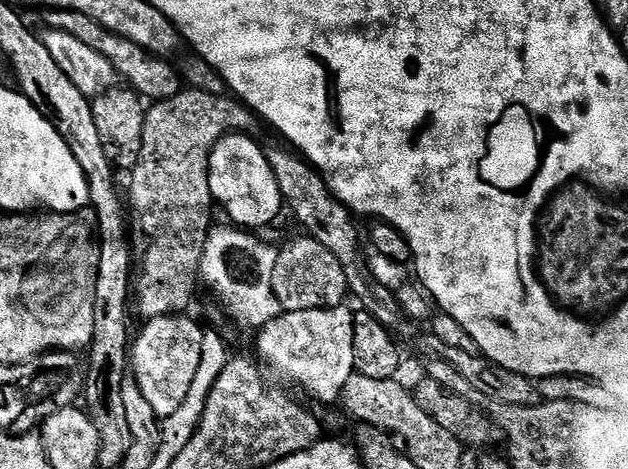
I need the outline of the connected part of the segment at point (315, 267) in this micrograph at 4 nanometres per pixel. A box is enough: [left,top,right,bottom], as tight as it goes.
[273,236,349,312]

